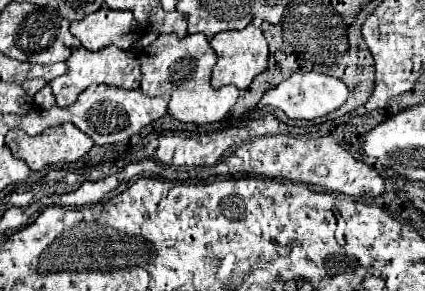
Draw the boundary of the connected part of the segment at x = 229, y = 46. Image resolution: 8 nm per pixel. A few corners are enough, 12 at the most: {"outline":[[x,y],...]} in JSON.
{"outline":[[253,24],[213,36],[213,88],[239,90],[267,68],[269,46]]}

